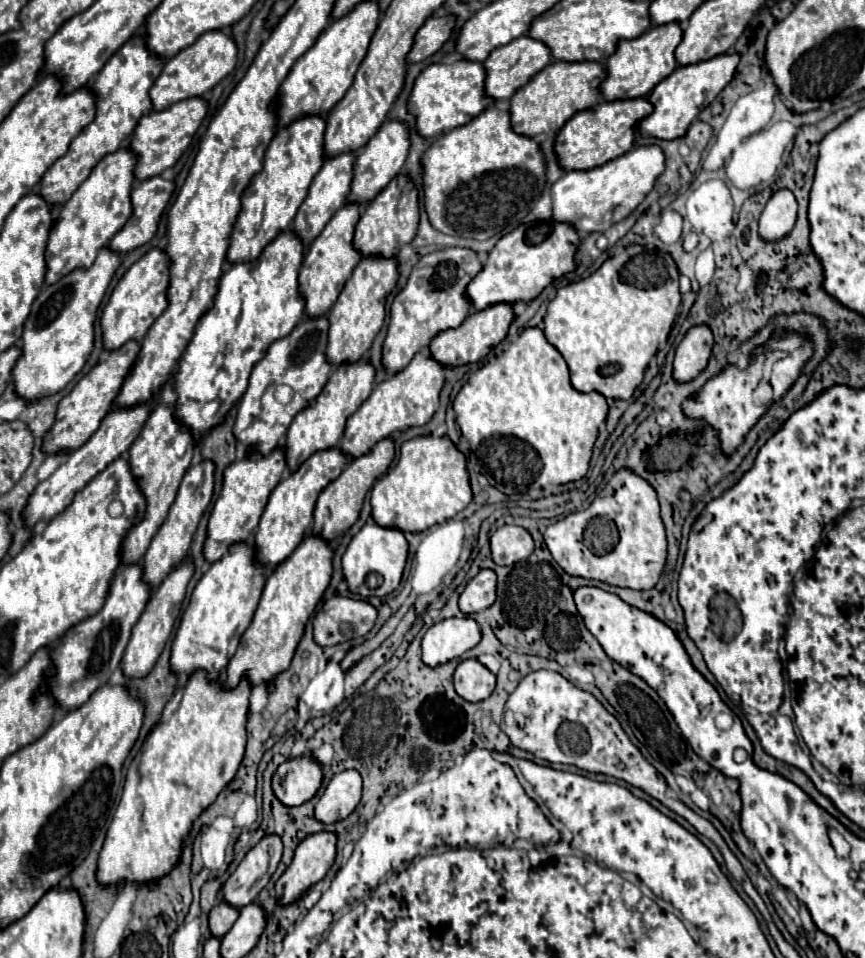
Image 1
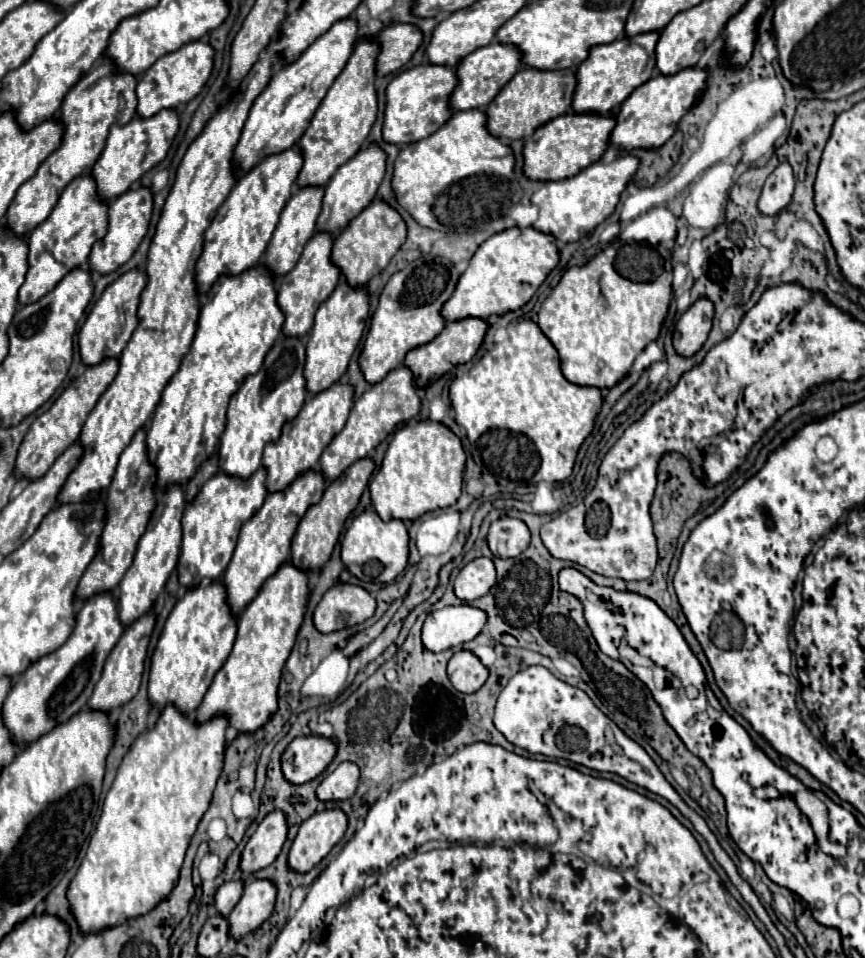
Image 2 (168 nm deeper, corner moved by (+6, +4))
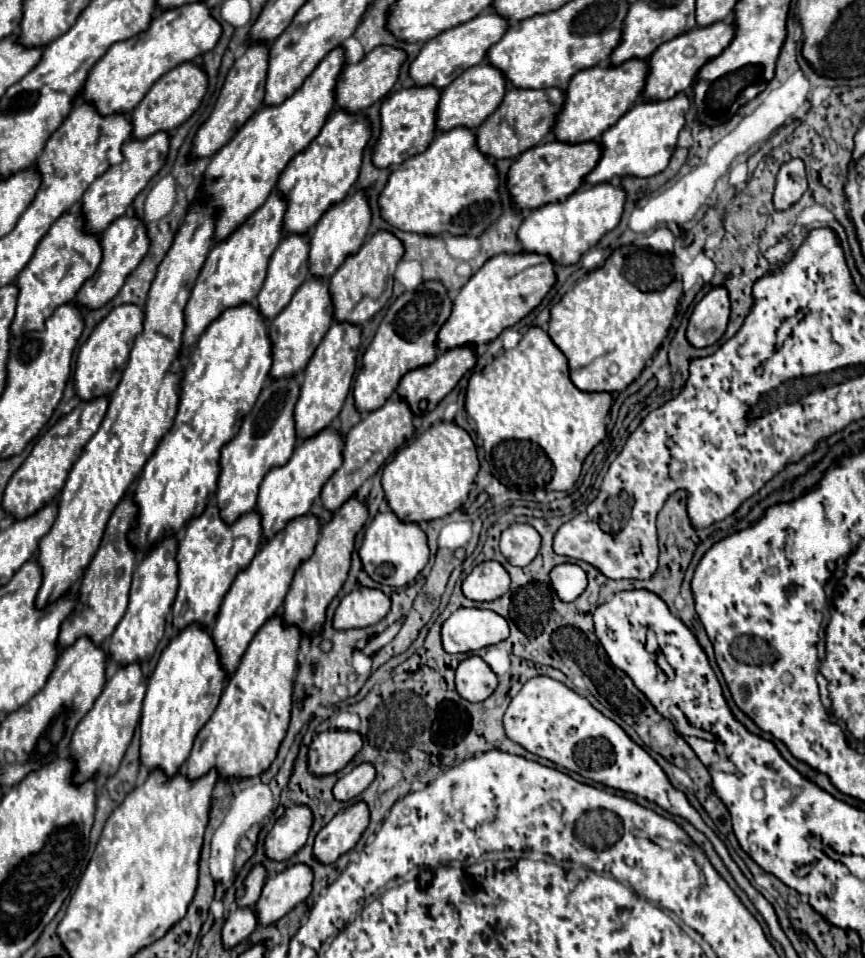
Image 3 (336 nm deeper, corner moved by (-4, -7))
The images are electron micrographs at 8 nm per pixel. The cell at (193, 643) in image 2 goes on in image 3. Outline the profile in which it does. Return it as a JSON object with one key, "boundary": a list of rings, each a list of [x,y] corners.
{"boundary":[[[197,624],[185,628],[163,650],[153,676],[147,684],[147,694],[141,710],[141,748],[139,762],[147,772],[161,770],[165,776],[175,776],[189,758],[197,732],[215,712],[227,672],[219,664],[219,654],[207,630]]]}

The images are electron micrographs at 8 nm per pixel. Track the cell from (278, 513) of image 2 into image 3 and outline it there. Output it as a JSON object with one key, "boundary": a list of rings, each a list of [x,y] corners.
{"boundary":[[[311,514],[291,520],[287,528],[281,530],[273,540],[263,544],[261,550],[255,554],[253,562],[237,574],[231,590],[225,594],[215,626],[211,628],[211,638],[219,654],[219,664],[227,672],[227,676],[231,676],[237,670],[241,656],[247,650],[253,636],[257,634],[257,630],[269,618],[273,618],[277,610],[283,606],[283,600],[287,596],[287,590],[291,586],[291,580],[297,568],[301,566],[301,562],[309,560],[315,550],[319,530],[321,530],[321,524]]]}

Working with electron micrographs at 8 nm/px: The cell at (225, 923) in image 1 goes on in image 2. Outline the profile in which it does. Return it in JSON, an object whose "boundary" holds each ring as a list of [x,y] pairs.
{"boundary":[[[233,879],[229,883],[223,883],[215,893],[215,909],[217,909],[217,913],[221,917],[227,917],[231,913],[231,909],[237,905],[241,893],[243,893],[243,881],[241,879]]]}

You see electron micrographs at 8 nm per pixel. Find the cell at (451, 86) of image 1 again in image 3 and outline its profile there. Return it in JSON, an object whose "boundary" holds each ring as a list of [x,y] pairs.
{"boundary":[[[413,86],[387,96],[381,104],[381,134],[373,148],[373,164],[377,168],[397,166],[409,156],[423,152],[435,136],[435,110],[439,102],[439,90],[431,86]]]}

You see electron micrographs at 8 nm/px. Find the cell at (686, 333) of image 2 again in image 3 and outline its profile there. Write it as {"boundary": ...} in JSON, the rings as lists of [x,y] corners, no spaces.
{"boundary":[[[723,286],[711,288],[695,306],[689,318],[687,340],[695,348],[705,348],[715,344],[727,328],[729,310],[731,310],[731,302],[727,290]]]}

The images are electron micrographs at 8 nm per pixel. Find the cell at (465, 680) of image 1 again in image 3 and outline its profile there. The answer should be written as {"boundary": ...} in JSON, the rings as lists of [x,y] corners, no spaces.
{"boundary":[[[469,656],[459,664],[455,684],[467,702],[483,702],[495,692],[497,676],[481,656]]]}

